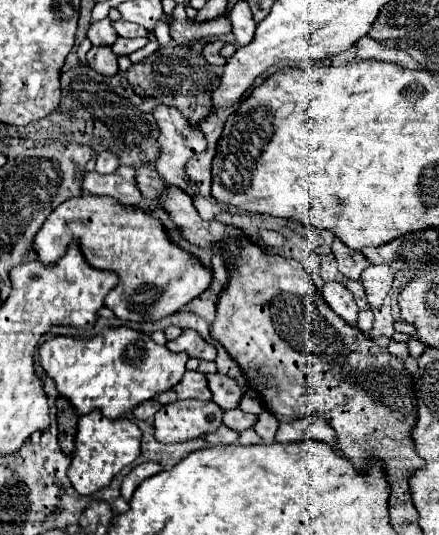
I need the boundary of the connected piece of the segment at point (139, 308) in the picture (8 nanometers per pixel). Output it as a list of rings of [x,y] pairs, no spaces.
[[[78,196],[60,204],[50,220],[38,230],[34,238],[34,250],[38,260],[46,266],[56,264],[66,248],[76,242],[84,260],[98,270],[116,272],[120,284],[104,298],[120,320],[130,322],[156,322],[182,310],[190,300],[200,296],[212,282],[212,272],[200,266],[192,256],[174,246],[164,226],[134,206],[120,206],[116,200],[106,196]]]

